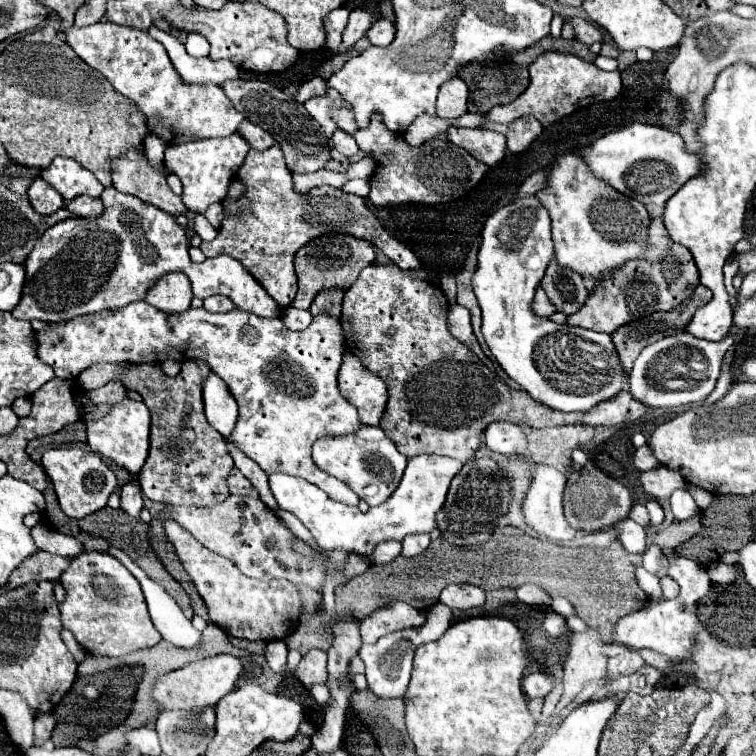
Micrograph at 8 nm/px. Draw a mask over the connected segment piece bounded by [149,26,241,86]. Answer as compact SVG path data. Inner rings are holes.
M151 26L149 34L159 40L169 58L173 68L177 70L177 74L183 78L185 84L193 86L193 84L215 84L215 86L223 86L227 80L239 80L239 68L233 66L231 62L213 62L209 58L191 58L185 52L185 46L171 34Z

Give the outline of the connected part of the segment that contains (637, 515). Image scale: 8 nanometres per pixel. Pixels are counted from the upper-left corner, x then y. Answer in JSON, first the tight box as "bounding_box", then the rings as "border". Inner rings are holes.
{"bounding_box":[631,504,649,526],"border":[[[635,504],[633,510],[631,510],[631,518],[633,518],[637,524],[647,526],[647,522],[649,522],[649,514],[647,514],[645,504]]]}

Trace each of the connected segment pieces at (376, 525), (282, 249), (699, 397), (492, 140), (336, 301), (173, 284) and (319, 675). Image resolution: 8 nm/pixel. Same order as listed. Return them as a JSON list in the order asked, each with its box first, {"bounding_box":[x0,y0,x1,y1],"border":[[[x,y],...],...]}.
[{"bounding_box":[269,456,463,556],"border":[[[415,456],[409,460],[403,480],[399,482],[391,498],[375,508],[369,508],[367,512],[361,512],[355,506],[347,506],[337,500],[331,500],[323,490],[319,490],[317,486],[309,484],[303,478],[271,474],[269,486],[279,508],[301,518],[303,526],[311,532],[319,548],[327,552],[343,550],[359,556],[371,556],[373,548],[379,542],[387,542],[387,540],[403,542],[411,534],[433,532],[437,528],[435,516],[445,504],[449,484],[461,468],[463,468],[463,462],[453,460],[449,456]]]},{"bounding_box":[201,144,337,308],"border":[[[277,144],[263,152],[249,150],[237,178],[243,182],[245,192],[237,200],[223,200],[225,216],[217,238],[201,242],[201,250],[207,258],[227,254],[239,260],[269,296],[287,308],[297,294],[297,276],[293,270],[295,252],[317,236],[337,232],[337,206],[331,210],[331,188],[317,186],[307,194],[293,192],[293,174]]]},{"bounding_box":[629,332,737,408],"border":[[[679,332],[649,344],[637,356],[633,370],[629,374],[631,396],[649,408],[675,408],[685,404],[701,404],[715,390],[721,360],[729,346],[733,346],[737,334],[729,334],[721,342],[709,342],[701,338],[691,338],[687,332]]]},{"bounding_box":[449,128,507,166],"border":[[[449,128],[449,140],[461,148],[465,148],[473,158],[481,160],[487,166],[501,162],[507,150],[507,138],[501,132],[481,130],[481,128]]]},{"bounding_box":[309,288,343,318],"border":[[[341,288],[321,290],[321,292],[315,296],[309,312],[311,312],[313,316],[323,314],[323,312],[329,312],[329,314],[333,314],[333,316],[339,318],[339,314],[341,314],[341,300],[343,300],[343,290],[341,290]]]},{"bounding_box":[145,272,193,314],"border":[[[173,272],[161,278],[157,286],[153,286],[153,290],[149,290],[145,302],[149,302],[165,314],[181,314],[189,308],[191,298],[193,292],[189,278],[181,272]]]},{"bounding_box":[295,650,327,690],"border":[[[309,650],[299,666],[295,668],[295,678],[311,690],[317,684],[327,684],[327,652],[325,650]]]}]

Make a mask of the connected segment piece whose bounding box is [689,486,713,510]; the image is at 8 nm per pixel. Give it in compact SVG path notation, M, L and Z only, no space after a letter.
M691 488L689 490L691 494L693 494L693 498L695 498L695 502L697 502L697 506L703 510L703 508L707 508L709 504L711 504L711 500L713 500L713 496L709 494L709 492L705 492L705 490L701 490L701 488Z

